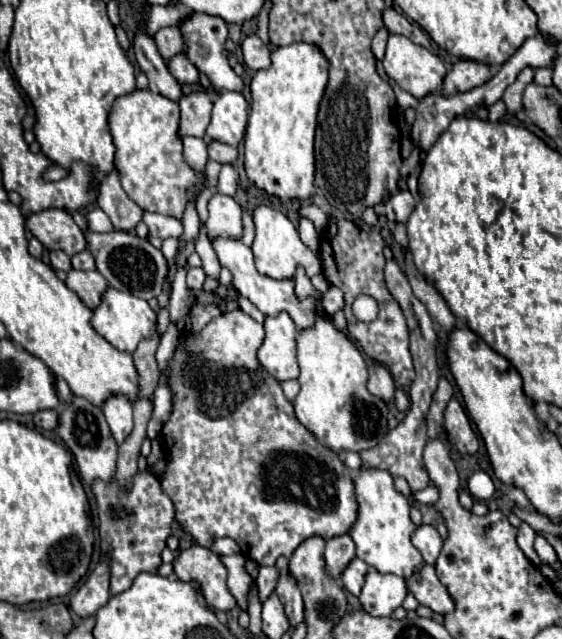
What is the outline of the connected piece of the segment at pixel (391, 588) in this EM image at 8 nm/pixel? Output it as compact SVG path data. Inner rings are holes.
M374 568L368 570L360 592L362 608L372 616L390 616L394 608L402 606L406 598L406 582L396 574L382 574Z

